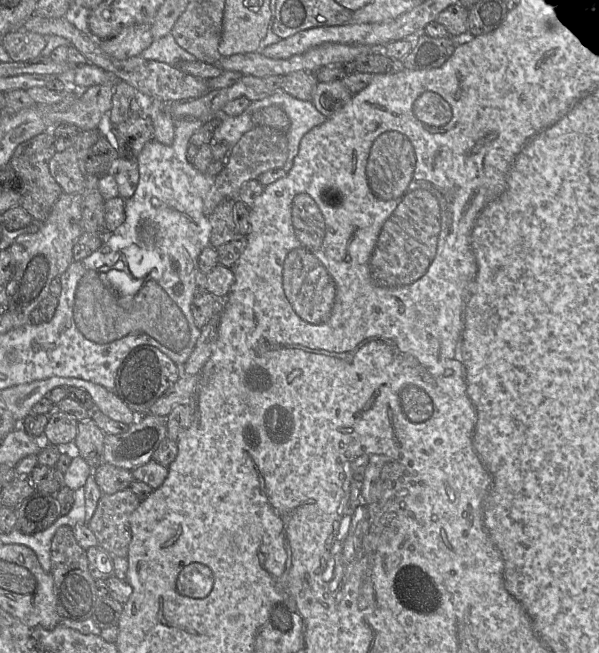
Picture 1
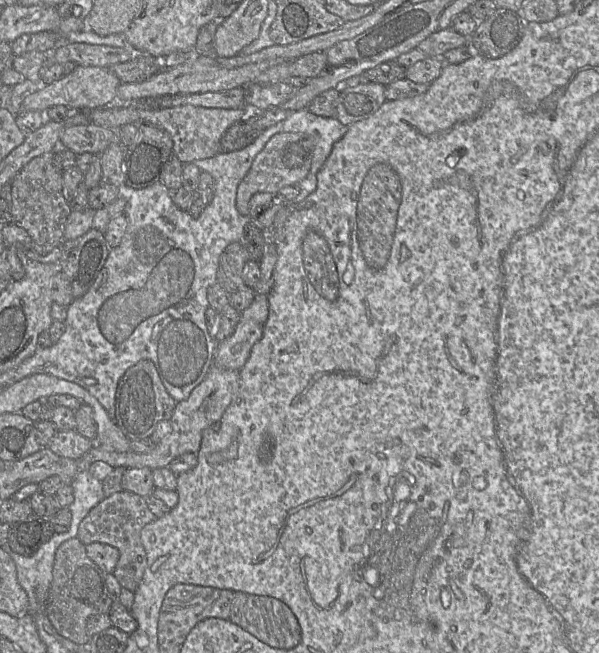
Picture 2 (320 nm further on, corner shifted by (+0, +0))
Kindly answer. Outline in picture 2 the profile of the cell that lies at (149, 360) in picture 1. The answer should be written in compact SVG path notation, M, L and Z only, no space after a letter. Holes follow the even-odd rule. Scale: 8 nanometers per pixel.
M143 359L128 368L117 384L113 421L129 441L150 438L160 421L171 419L176 404L165 389L154 363Z

